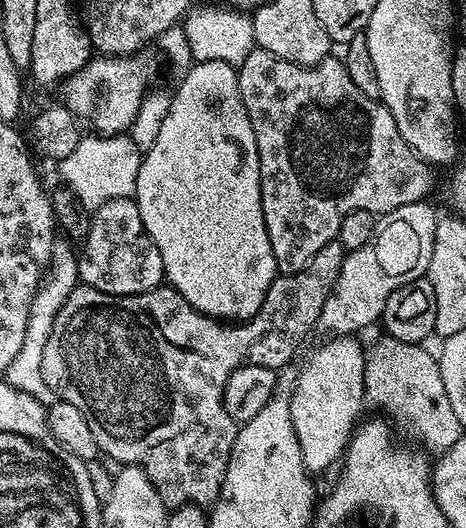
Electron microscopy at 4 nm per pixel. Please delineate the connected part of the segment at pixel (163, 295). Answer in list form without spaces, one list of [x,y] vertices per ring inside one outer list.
[[[307,262],[302,269],[293,274],[280,274],[270,284],[266,292],[266,300],[262,300],[262,308],[253,318],[241,321],[239,324],[221,324],[217,319],[208,317],[207,314],[200,314],[193,306],[184,299],[177,290],[173,290],[167,284],[161,284],[150,291],[144,291],[136,295],[110,295],[99,291],[98,288],[78,284],[70,292],[70,296],[62,304],[62,308],[56,313],[54,328],[50,332],[50,340],[46,340],[46,348],[42,348],[42,376],[46,376],[46,384],[56,394],[61,402],[74,404],[82,416],[86,416],[86,424],[90,424],[90,432],[94,432],[94,440],[98,444],[100,454],[110,457],[116,464],[125,466],[140,466],[142,472],[154,484],[158,496],[162,496],[165,506],[175,508],[178,506],[203,506],[211,508],[216,505],[222,480],[226,476],[228,461],[234,448],[234,440],[238,424],[230,416],[230,412],[224,410],[224,385],[231,374],[239,366],[245,365],[252,354],[252,342],[256,342],[255,361],[260,364],[267,364],[273,368],[281,368],[296,354],[296,349],[308,338],[308,333],[312,329],[317,329],[320,321],[320,313],[326,304],[326,296],[334,288],[335,282],[328,282],[328,286],[320,286],[320,278],[308,278],[308,274],[320,274],[320,270],[312,270],[312,266]]]

